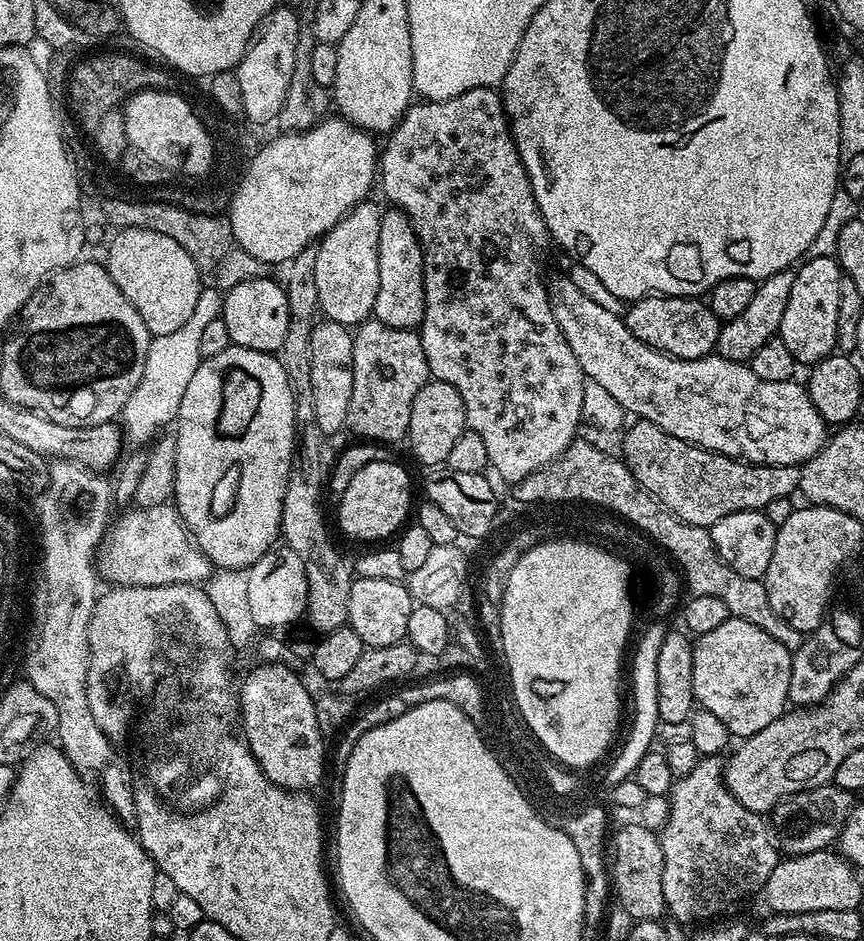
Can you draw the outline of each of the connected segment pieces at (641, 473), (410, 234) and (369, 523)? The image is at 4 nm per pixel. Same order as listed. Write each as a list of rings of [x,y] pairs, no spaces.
[[[633,419],[623,429],[624,441],[620,448],[624,465],[634,474],[636,481],[645,488],[651,496],[658,498],[662,506],[666,506],[678,519],[687,524],[711,529],[718,518],[726,518],[726,514],[739,512],[758,512],[774,502],[774,498],[792,496],[800,487],[800,468],[794,464],[749,464],[743,460],[735,460],[733,456],[724,456],[721,452],[711,452],[699,448],[696,444],[686,442],[682,438],[674,438],[666,434],[654,422]]]
[[[395,206],[389,207],[381,215],[378,226],[378,298],[374,302],[374,316],[386,326],[409,330],[419,329],[424,317],[424,259],[422,258],[422,250],[412,229],[412,224],[408,221],[408,216]]]
[[[389,458],[382,462],[370,462],[370,466],[362,466],[362,470],[350,478],[350,486],[339,493],[340,505],[336,508],[336,520],[350,539],[384,542],[387,536],[395,537],[405,527],[414,504],[412,480],[407,470],[395,464],[394,460]]]

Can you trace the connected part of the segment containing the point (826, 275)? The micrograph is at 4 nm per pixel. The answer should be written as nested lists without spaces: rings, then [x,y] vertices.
[[[820,257],[812,260],[808,258],[796,268],[794,287],[790,289],[790,298],[786,302],[786,314],[782,314],[778,335],[782,338],[782,342],[786,342],[790,354],[794,354],[797,365],[811,366],[817,364],[819,360],[824,360],[837,351],[838,282],[841,275],[840,265],[836,263],[833,257]]]

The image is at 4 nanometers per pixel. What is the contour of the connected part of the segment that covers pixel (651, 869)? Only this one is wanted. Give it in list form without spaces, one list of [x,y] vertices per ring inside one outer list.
[[[628,824],[611,833],[606,848],[607,869],[611,877],[614,900],[629,916],[629,921],[660,920],[665,915],[668,903],[662,894],[662,848],[660,837],[644,824]]]

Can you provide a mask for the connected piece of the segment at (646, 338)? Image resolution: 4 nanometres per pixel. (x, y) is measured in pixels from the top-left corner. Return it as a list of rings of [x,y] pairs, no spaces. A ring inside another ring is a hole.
[[[643,296],[631,305],[629,312],[623,313],[624,325],[631,330],[634,338],[646,342],[667,356],[677,356],[683,360],[696,360],[707,356],[715,349],[720,333],[721,321],[703,299],[690,296]]]

